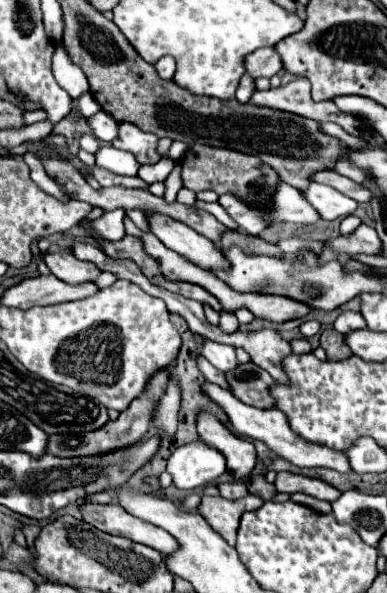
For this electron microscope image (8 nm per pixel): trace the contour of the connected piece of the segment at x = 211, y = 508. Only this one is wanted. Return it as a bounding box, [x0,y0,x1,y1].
[197,495,263,545]

